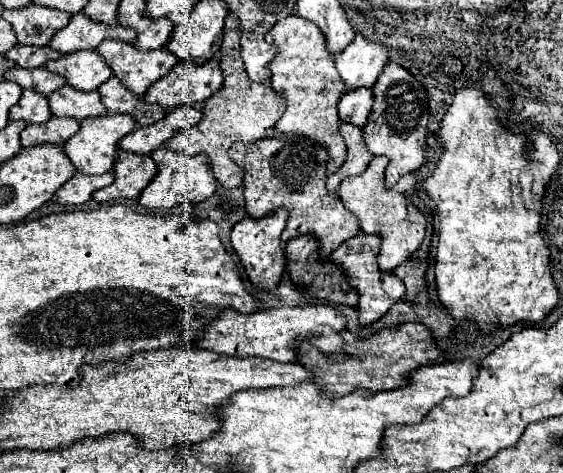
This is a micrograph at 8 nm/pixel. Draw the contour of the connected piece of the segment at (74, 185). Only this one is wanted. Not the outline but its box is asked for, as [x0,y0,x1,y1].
[57,174,113,206]

